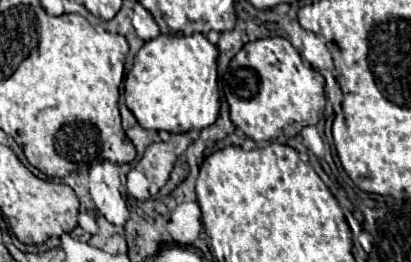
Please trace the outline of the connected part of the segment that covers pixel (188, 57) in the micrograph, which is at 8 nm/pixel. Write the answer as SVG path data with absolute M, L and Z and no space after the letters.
M201 33L189 37L159 35L147 41L124 80L125 103L139 125L169 133L185 133L189 129L201 131L213 125L219 113L217 55L217 47Z

